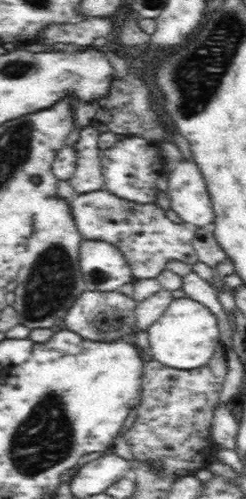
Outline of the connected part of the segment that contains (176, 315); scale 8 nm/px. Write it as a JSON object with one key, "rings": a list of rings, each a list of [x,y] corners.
{"rings":[[[178,298],[170,302],[169,308],[149,326],[148,357],[171,368],[193,370],[205,366],[215,354],[219,341],[217,316],[204,304],[192,298]]]}

